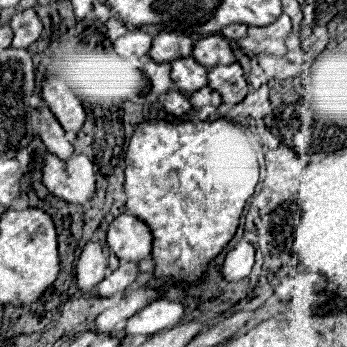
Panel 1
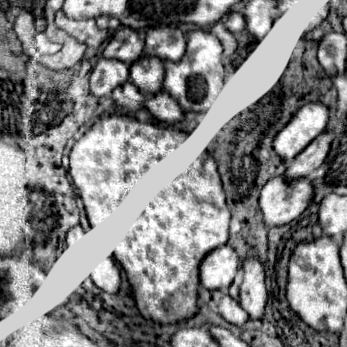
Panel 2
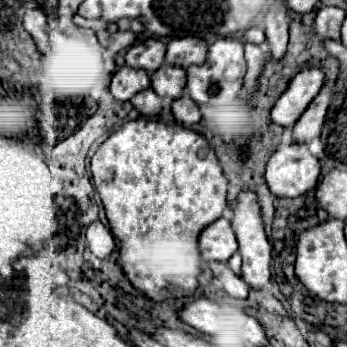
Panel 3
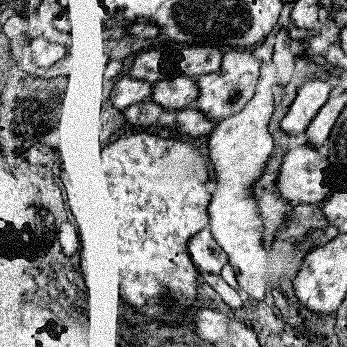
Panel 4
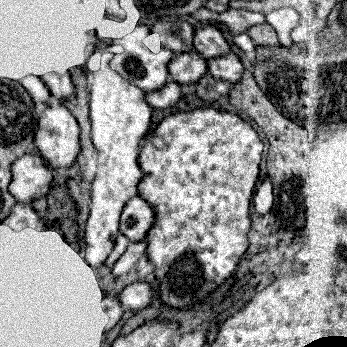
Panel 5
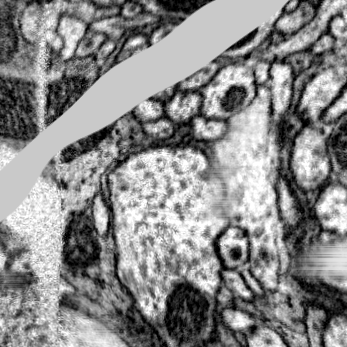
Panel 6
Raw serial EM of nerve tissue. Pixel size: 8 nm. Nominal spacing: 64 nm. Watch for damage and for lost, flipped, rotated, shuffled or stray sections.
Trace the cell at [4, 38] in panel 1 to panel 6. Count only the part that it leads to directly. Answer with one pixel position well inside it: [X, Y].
[337, 28]

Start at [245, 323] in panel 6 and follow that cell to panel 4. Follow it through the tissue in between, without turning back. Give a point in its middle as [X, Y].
[212, 326]

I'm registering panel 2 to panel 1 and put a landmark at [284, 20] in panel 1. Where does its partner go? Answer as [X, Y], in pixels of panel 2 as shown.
[61, 11]

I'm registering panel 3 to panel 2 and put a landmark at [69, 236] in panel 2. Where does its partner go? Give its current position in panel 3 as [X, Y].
[91, 238]

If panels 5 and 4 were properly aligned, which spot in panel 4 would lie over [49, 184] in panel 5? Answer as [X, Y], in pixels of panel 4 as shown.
[323, 215]

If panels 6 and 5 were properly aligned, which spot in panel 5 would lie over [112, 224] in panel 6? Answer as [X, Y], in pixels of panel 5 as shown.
[252, 196]

